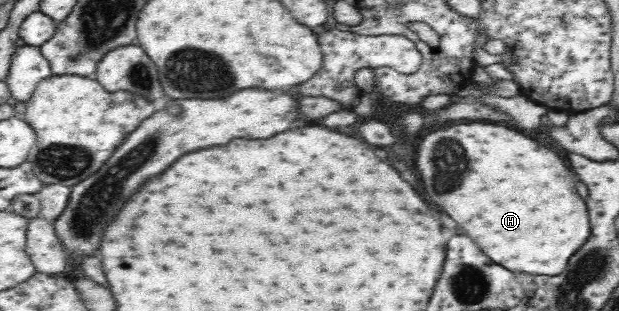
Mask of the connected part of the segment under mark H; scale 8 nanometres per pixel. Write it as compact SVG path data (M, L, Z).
M471 121L427 133L417 145L415 169L427 197L443 207L495 263L509 271L559 275L569 257L589 239L587 207L577 195L573 171L557 153L503 124Z

